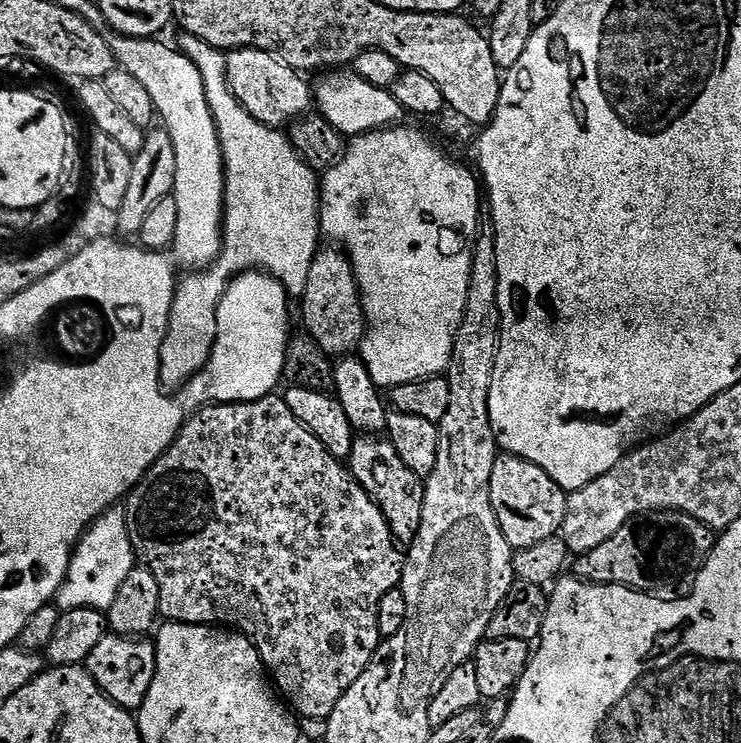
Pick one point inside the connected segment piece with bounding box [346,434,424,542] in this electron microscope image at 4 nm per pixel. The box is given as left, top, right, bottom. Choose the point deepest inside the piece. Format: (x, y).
(373, 462)

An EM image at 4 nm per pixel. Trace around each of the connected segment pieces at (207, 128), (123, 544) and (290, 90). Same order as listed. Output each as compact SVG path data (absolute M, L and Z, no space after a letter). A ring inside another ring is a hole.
M119 34L108 36L117 65L134 74L134 78L150 90L156 115L170 138L174 138L174 146L180 156L180 172L176 175L174 193L178 206L178 230L172 239L170 253L178 263L185 264L185 269L205 269L220 253L224 226L224 155L198 66L194 66L179 47L172 45L171 48L162 41L160 38Z
M113 506L88 527L76 545L68 573L56 592L54 603L65 612L75 608L106 610L110 602L114 602L122 582L126 582L126 574L130 574L130 570L137 567L137 564L136 552L132 549L128 533L127 515L119 507Z
M234 48L227 53L227 58L226 76L230 90L234 90L234 98L238 98L245 110L258 118L258 122L269 124L271 128L283 129L313 107L314 92L310 84L304 81L307 79L275 52L263 52L257 48Z

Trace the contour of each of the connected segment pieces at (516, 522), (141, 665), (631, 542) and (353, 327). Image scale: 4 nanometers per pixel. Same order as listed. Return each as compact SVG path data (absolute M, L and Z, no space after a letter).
M497 455L494 470L490 474L490 498L498 526L513 550L535 546L536 543L557 535L566 518L568 497L569 493L559 488L554 478L546 474L546 470L517 456Z
M109 634L94 646L90 658L86 658L83 667L87 668L90 678L106 696L119 708L127 708L129 712L139 713L146 702L146 694L150 694L150 686L156 673L156 646L151 639L135 636L118 636Z
M645 512L643 516L635 516L626 522L626 526L622 526L618 534L606 538L602 546L594 546L594 550L577 555L574 560L575 575L590 584L621 584L635 588L637 592L656 594L661 591L659 588L664 588L667 584L676 584L679 580L695 581L696 575L710 558L717 539L713 528L698 522L698 518L685 512Z
M324 246L317 251L299 304L304 315L303 331L318 342L325 356L345 358L359 353L360 345L364 343L364 333L368 330L368 319L364 317L364 302L360 298L352 262L339 247L336 248Z

